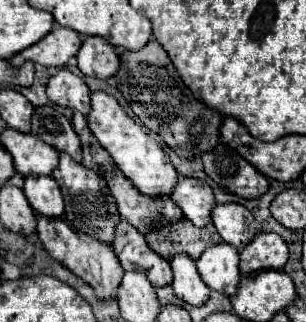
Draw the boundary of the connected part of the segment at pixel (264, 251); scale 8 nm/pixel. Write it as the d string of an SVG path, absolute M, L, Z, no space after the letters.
M262 232L240 250L240 272L282 270L288 260L288 246L276 232Z

